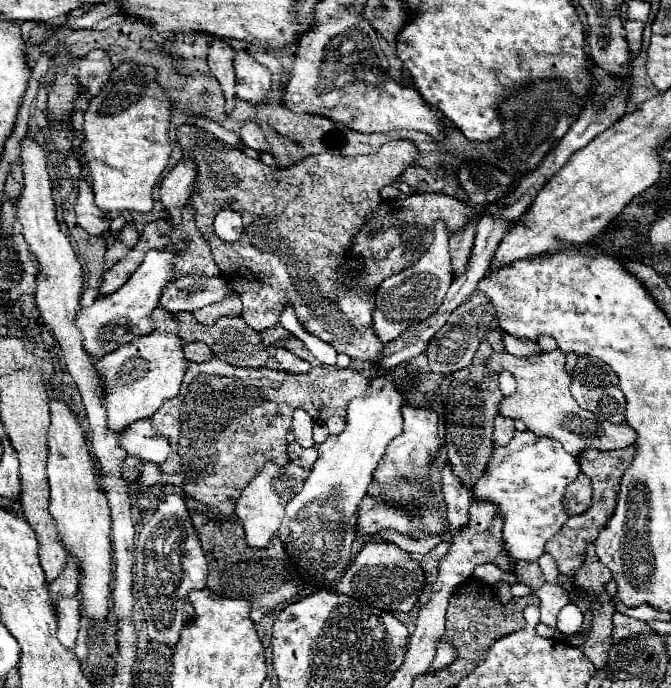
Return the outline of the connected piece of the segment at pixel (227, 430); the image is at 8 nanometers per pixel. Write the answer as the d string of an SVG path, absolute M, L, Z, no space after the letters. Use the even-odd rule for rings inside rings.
M212 357L204 363L188 363L184 381L180 385L178 397L166 401L152 417L154 429L170 441L170 457L160 465L162 473L182 473L182 491L186 497L196 499L206 505L208 511L224 521L234 515L234 505L238 493L246 487L262 469L262 465L274 461L276 465L290 463L287 454L286 433L292 431L294 409L304 409L314 421L324 421L332 415L346 417L346 405L366 393L370 387L368 379L356 369L332 369L332 367L312 367L306 375L292 375L286 371L276 371L268 367L232 367L230 363Z

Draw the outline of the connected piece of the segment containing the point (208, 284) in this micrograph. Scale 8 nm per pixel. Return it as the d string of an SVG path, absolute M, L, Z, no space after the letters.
M178 277L166 285L160 297L160 307L176 311L196 311L204 305L222 301L230 295L230 285L222 277L196 279L196 277Z

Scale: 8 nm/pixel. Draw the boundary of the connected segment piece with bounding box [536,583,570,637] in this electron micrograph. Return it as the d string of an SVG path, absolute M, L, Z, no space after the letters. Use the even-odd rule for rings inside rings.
M542 585L538 591L538 597L540 597L540 605L542 605L542 623L552 627L554 629L554 637L558 637L558 629L556 629L556 619L558 619L558 613L564 605L570 603L570 597L568 597L568 591L562 589L562 587L556 587L556 585Z

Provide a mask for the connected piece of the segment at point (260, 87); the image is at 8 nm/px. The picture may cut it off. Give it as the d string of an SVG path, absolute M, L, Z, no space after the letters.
M236 53L234 69L236 69L236 97L254 107L264 105L270 93L272 73L246 53Z

